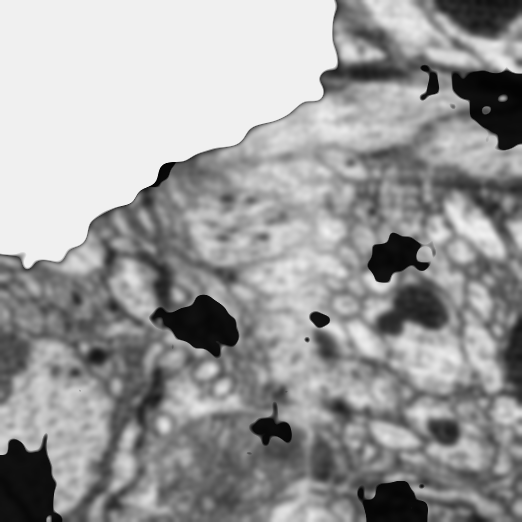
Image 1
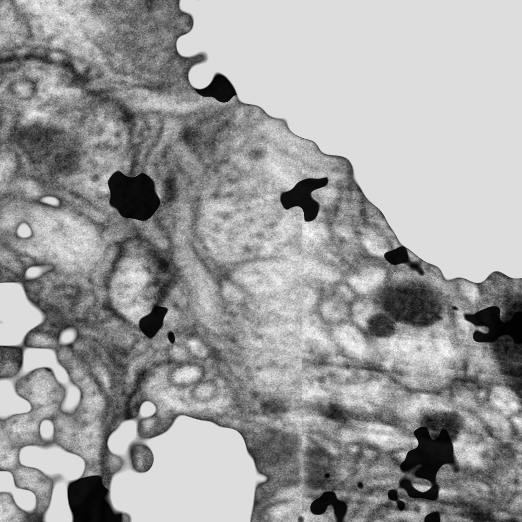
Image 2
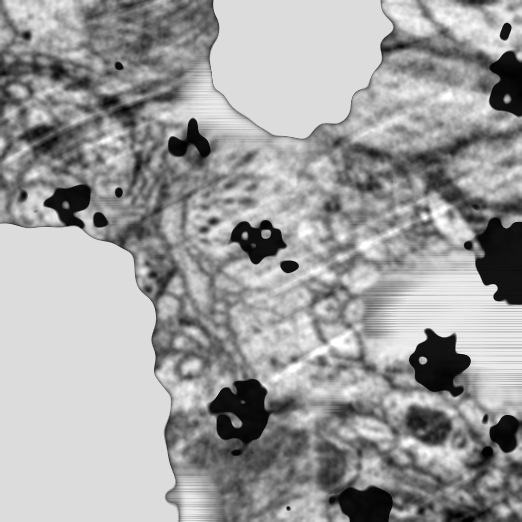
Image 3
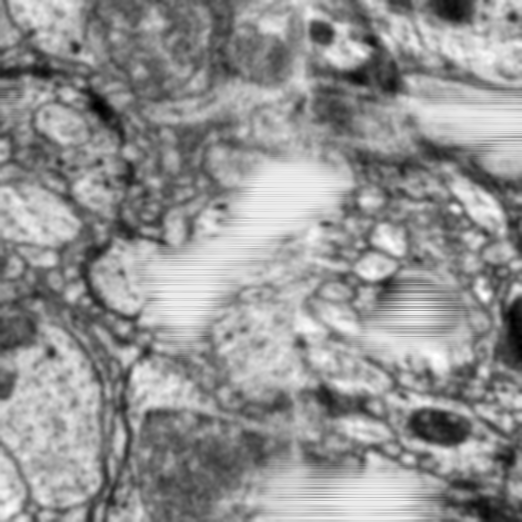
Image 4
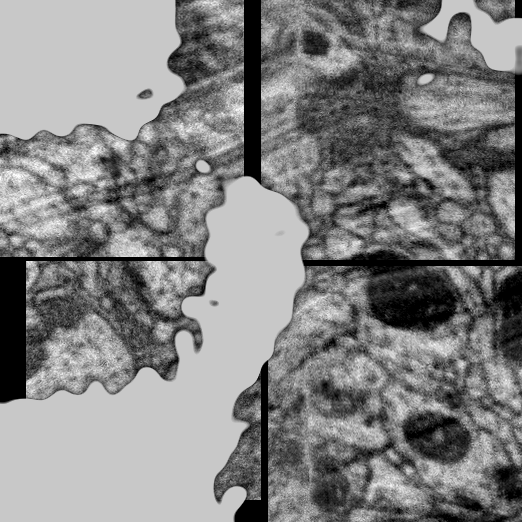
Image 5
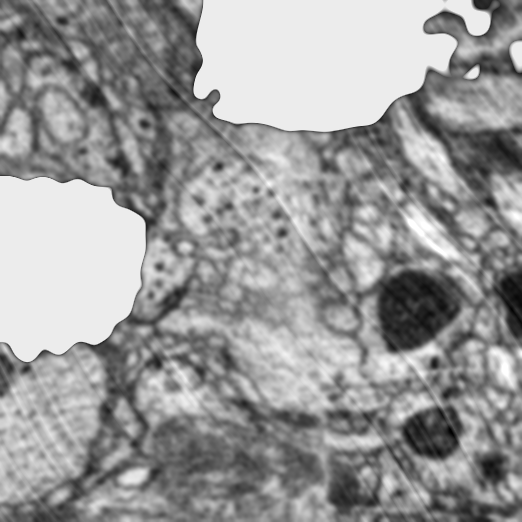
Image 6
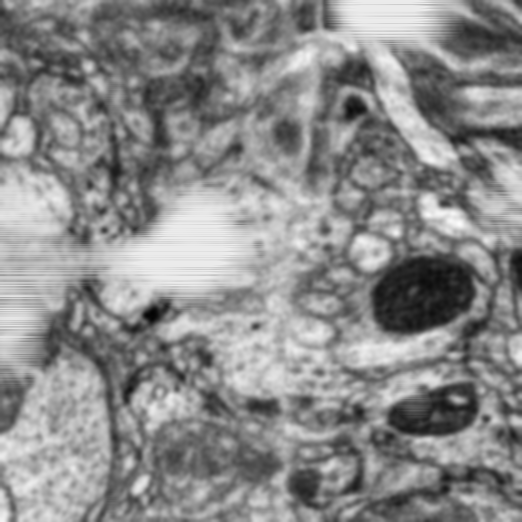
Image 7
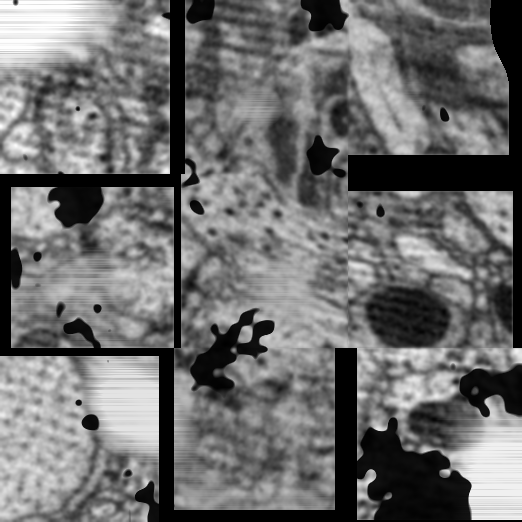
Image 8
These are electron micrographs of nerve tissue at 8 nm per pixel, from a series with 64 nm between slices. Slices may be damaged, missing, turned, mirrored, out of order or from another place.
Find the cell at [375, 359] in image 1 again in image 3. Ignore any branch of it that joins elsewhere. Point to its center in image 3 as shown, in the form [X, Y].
[340, 336]

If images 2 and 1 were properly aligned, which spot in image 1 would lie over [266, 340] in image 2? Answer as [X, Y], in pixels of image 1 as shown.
[278, 330]

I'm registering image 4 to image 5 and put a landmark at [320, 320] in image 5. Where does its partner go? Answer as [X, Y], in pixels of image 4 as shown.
[316, 323]

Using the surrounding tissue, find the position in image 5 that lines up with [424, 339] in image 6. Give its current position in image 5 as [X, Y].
[418, 327]

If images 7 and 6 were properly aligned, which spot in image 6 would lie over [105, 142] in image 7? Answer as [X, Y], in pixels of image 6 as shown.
[103, 133]

